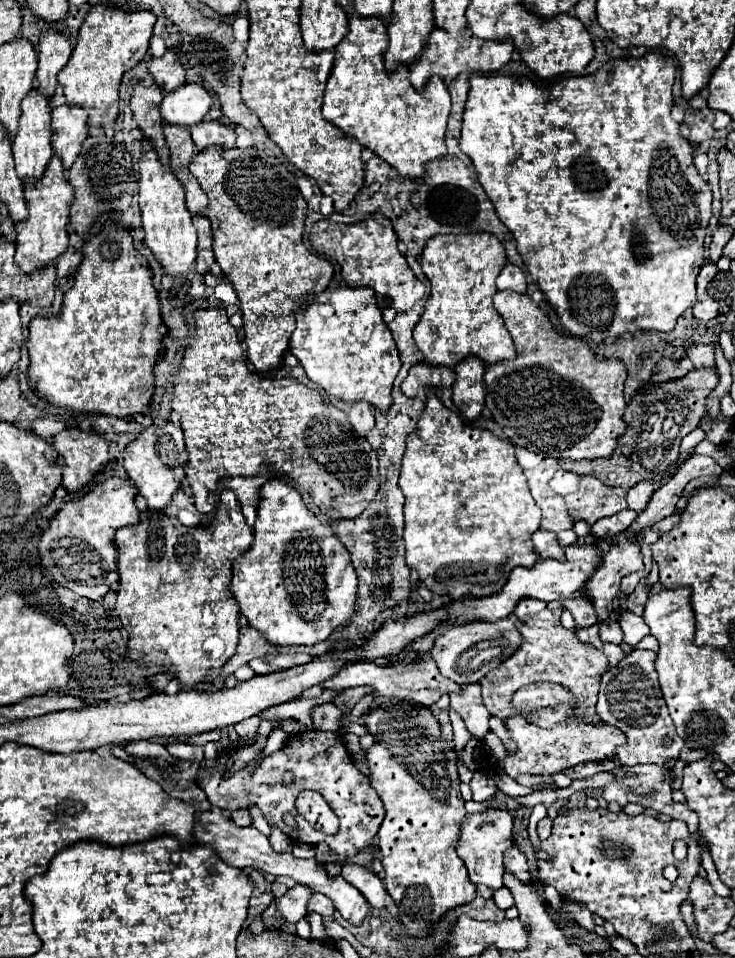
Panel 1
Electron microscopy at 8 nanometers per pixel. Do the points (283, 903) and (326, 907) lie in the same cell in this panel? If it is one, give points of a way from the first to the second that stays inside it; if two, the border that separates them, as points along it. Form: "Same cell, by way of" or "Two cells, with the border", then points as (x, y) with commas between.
Two cells, with the border (309, 912), (308, 903), (315, 892)

